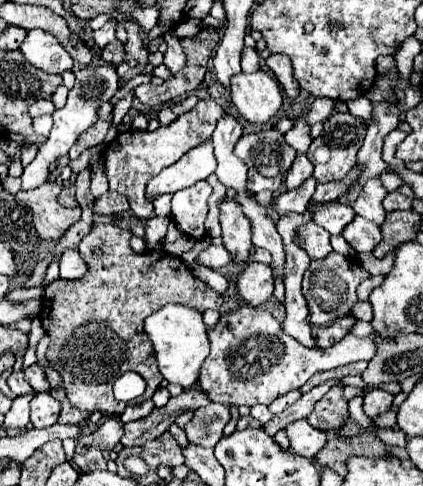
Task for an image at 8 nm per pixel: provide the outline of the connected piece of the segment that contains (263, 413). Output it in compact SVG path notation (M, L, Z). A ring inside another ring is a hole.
M260 404L250 408L250 415L262 424L270 421L274 416L267 406Z

